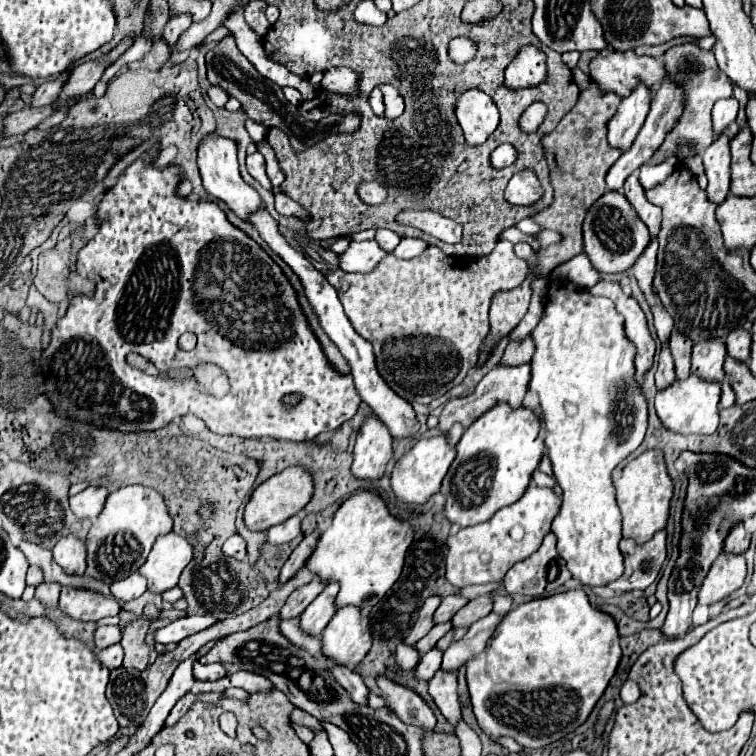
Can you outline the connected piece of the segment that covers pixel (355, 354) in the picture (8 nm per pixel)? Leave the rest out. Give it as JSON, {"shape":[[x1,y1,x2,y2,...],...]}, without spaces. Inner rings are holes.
{"shape":[[262,208,262,210,256,212,256,214,252,214,252,224,256,226,256,230,258,230,260,236,264,238,264,242,270,246,270,250,272,250,274,254,278,254,278,256,292,268,292,272,300,278,302,288,304,288,304,296,306,296,306,300,310,302,310,306,312,306,312,310,314,310,314,314,316,314,320,326,322,326,324,332,330,336,330,340,338,346,338,350,342,352,342,356,348,360,348,364,350,364,350,374,352,374,352,378,354,378,356,390,358,390,358,394,362,396,362,400,364,400,364,402,372,408,372,412,390,428,390,434,392,434,394,438,404,438,404,436,412,438,414,434,418,434,420,424,418,424,418,420,416,420,416,414,414,414,412,406,410,406,404,398,396,396,396,392,392,392,392,388,388,388,388,384,384,384,382,376,380,376,378,370,376,370,372,344,368,344,368,340,364,340,362,336,358,336,358,334,354,332,354,328,352,328,348,316,344,314,344,308,342,308,342,304,340,304,340,300,338,300,336,290,324,280,322,272,316,270,316,268,312,266,312,262,310,262,302,252,298,252,296,248,292,248,292,246,284,240,284,236,278,232,276,220,268,214,266,208]]}

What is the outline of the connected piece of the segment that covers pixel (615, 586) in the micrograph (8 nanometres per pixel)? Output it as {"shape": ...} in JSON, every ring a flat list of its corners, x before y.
{"shape":[[660,530,654,534,652,540,646,544,636,544,634,540,622,538,620,540,620,552,624,554,624,576,610,584,612,590,644,590,648,588,658,572,662,570,662,564,666,560,666,530]]}

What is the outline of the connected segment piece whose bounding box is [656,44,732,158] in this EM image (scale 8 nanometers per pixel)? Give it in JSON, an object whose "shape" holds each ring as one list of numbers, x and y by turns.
{"shape":[[680,44,680,46,670,48,664,54,664,64,666,64,668,76,672,76,686,90,686,108,684,108,684,114,682,114,680,122,668,134,668,138,664,140,664,144,660,146,656,156,664,158,668,154,676,154,678,152,678,142,676,142,678,138,686,138,694,146,696,154,702,154,704,148,708,148,708,144,712,144,712,118,710,118,710,110,712,110,716,100,732,96,732,82,718,68,716,60,714,60,714,54,700,50,696,44]]}

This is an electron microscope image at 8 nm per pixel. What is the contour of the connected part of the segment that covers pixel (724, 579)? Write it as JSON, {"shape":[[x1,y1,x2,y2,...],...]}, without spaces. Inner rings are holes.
{"shape":[[722,552,712,568,708,570,700,592,698,592,698,604,712,604,722,598,726,598,730,592,742,586,746,578,746,562,742,554,728,554]]}

